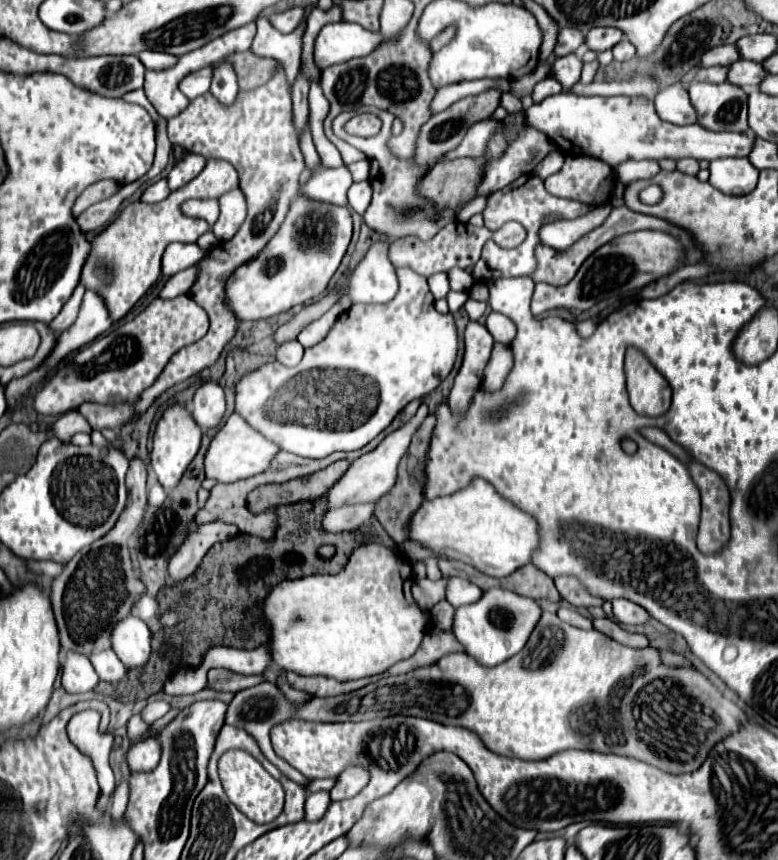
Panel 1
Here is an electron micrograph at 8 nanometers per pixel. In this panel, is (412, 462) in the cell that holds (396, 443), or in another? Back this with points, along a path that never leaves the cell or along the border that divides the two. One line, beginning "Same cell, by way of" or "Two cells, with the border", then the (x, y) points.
Two cells, with the border (387, 493), (395, 486), (399, 463), (402, 461), (404, 454), (407, 454), (408, 446), (411, 444), (411, 439), (419, 428), (420, 422), (426, 417)

